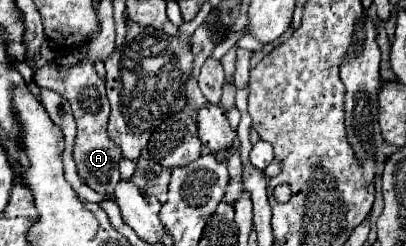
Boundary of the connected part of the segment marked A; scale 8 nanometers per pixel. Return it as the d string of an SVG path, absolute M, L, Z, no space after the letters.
M83 58L75 66L51 64L51 66L45 66L43 70L37 70L35 84L39 88L47 88L47 90L61 94L61 98L65 98L71 104L73 116L77 122L77 138L75 138L73 158L77 162L79 178L95 192L105 194L105 196L113 196L115 184L121 180L119 162L123 156L121 156L121 148L107 134L109 100L105 94L105 80L95 72L93 64L87 58Z

